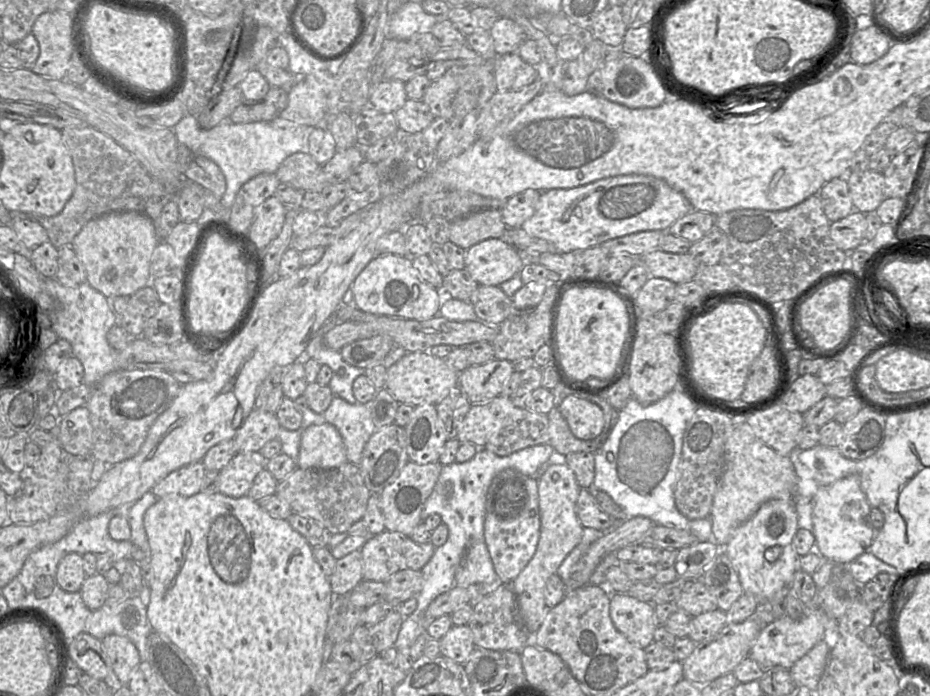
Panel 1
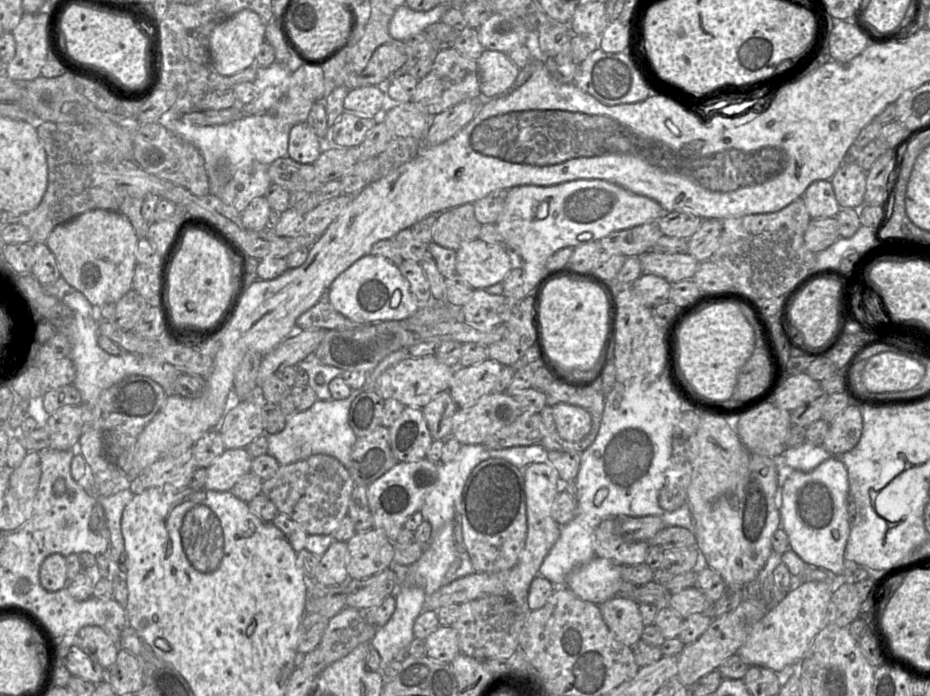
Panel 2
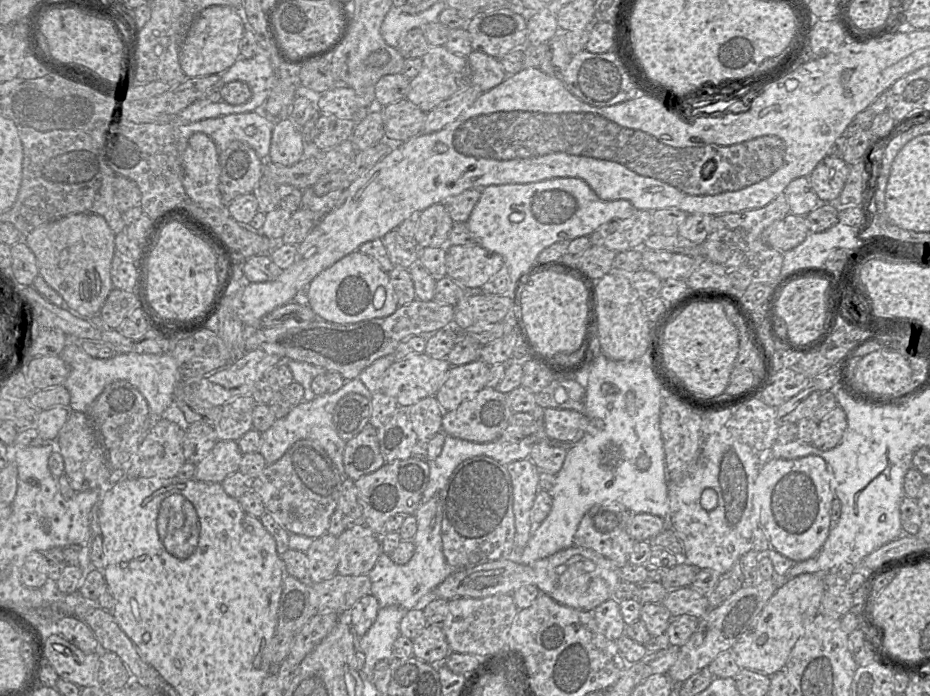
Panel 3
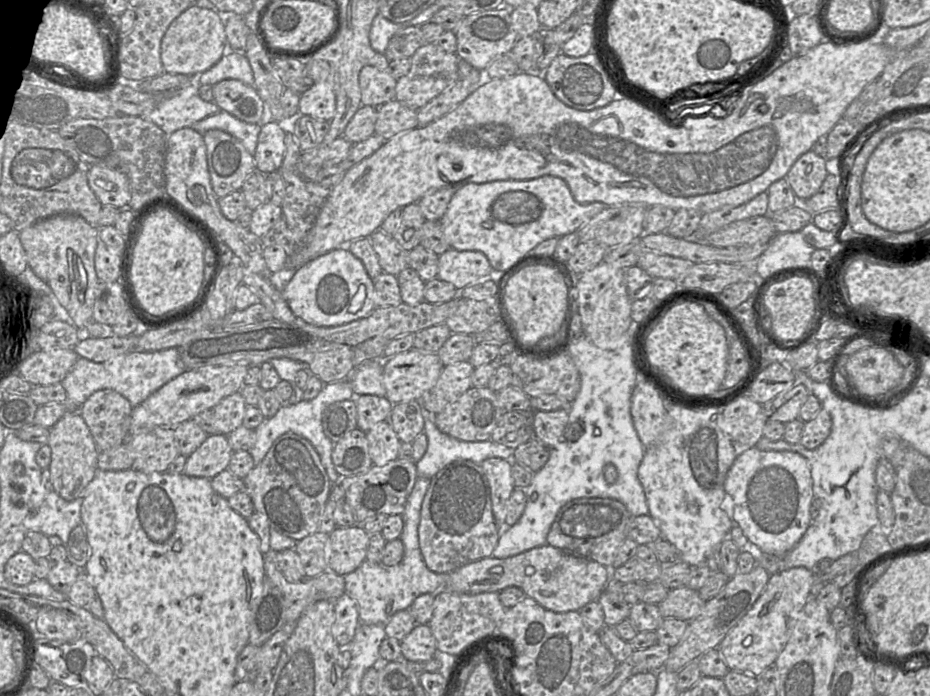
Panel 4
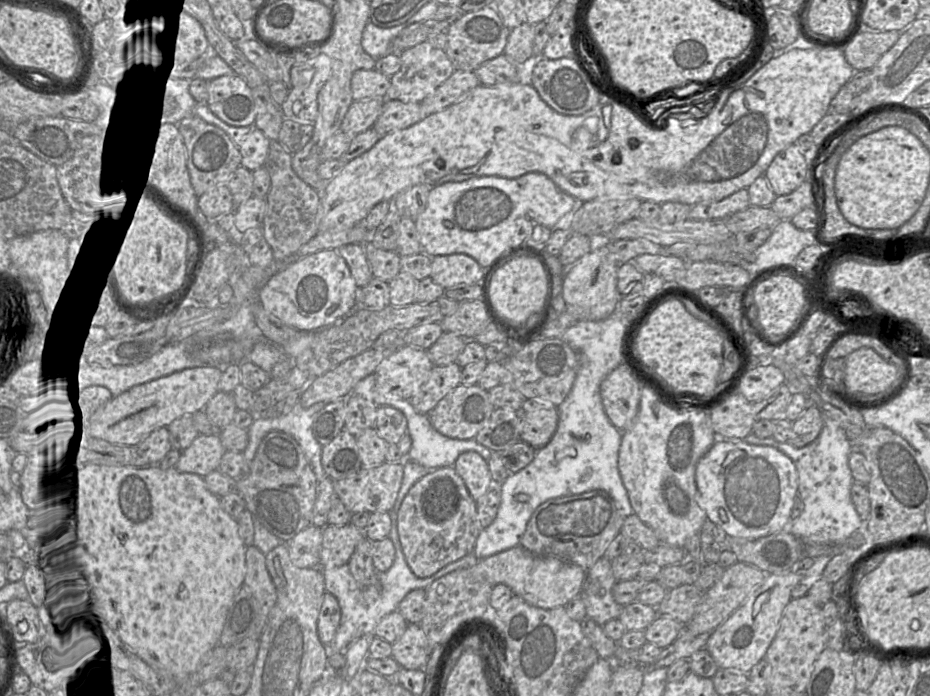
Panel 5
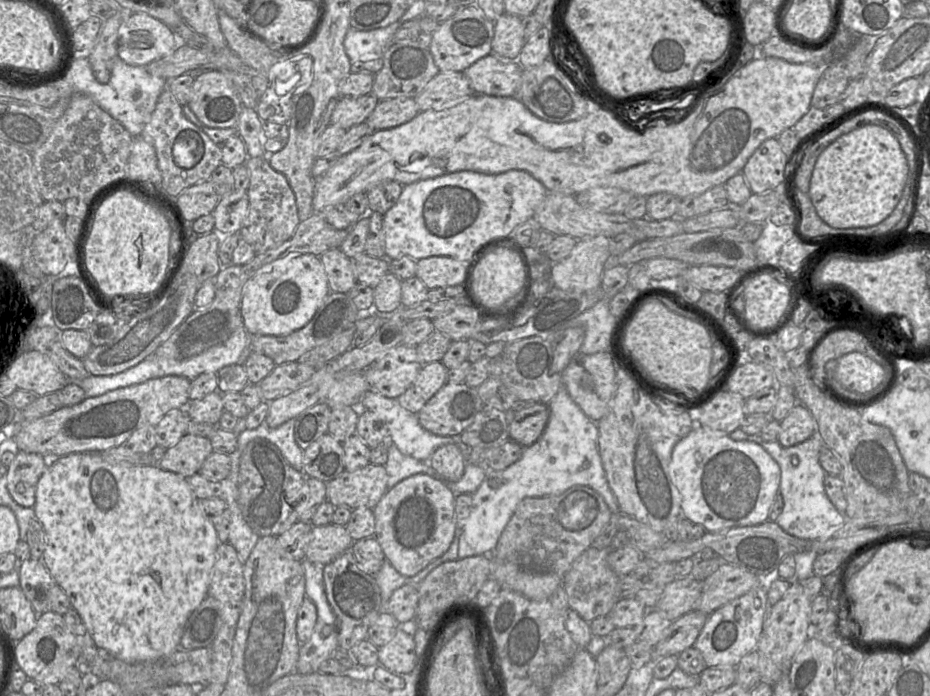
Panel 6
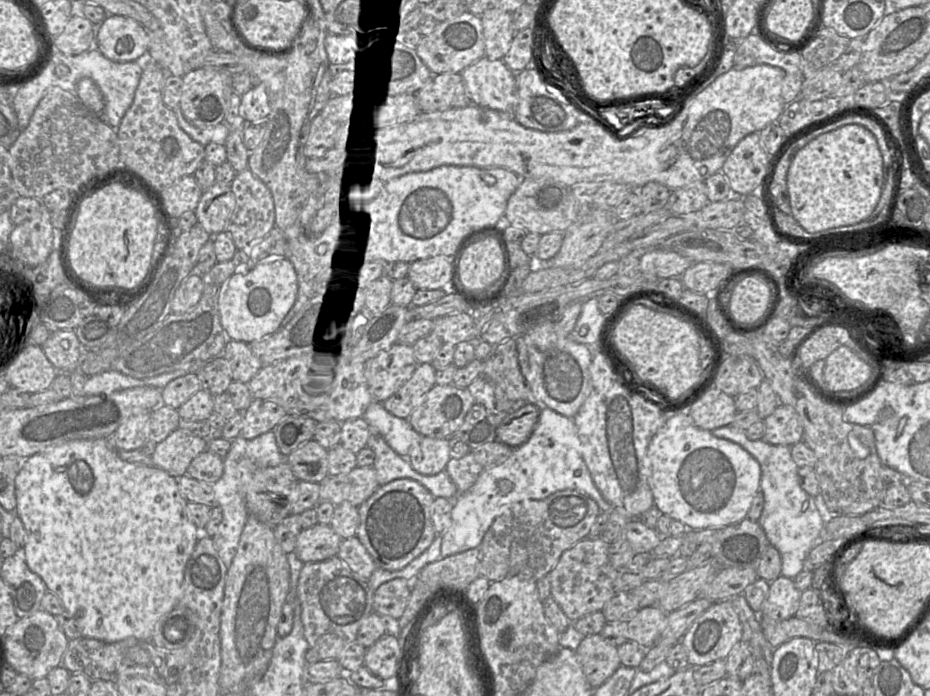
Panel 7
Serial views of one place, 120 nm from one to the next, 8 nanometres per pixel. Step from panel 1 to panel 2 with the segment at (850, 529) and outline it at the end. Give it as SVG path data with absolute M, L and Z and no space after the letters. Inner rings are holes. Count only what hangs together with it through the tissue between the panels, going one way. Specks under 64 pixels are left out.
M833 456L810 472L791 471L779 493L780 528L788 536L790 549L806 565L826 569L835 576L844 572L844 553L850 534L848 493L847 469Z

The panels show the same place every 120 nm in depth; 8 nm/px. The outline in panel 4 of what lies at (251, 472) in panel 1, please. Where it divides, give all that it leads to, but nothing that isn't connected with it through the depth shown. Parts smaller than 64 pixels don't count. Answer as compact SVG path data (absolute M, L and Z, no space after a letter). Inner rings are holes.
M208 435L205 441L186 458L183 473L192 477L212 479L228 468L232 453L226 435Z

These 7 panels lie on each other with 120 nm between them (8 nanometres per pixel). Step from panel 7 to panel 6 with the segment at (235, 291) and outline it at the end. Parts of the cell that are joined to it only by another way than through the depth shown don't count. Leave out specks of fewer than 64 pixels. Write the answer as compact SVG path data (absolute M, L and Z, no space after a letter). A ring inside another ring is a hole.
M292 253L263 266L245 283L240 305L244 326L251 335L286 336L303 328L330 292L320 257Z

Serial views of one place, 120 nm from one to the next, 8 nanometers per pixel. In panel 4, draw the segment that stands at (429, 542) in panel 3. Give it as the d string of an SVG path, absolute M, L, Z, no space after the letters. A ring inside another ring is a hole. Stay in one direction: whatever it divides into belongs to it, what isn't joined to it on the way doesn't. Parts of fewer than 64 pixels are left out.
M418 477L407 499L402 514L404 528L399 538L404 544L402 561L395 566L364 561L355 571L344 575L345 594L356 601L359 619L378 619L380 624L384 625L397 612L409 609L418 596L437 593L448 580L450 573L436 573L428 569L419 546L418 526L421 506L429 483L430 479Z

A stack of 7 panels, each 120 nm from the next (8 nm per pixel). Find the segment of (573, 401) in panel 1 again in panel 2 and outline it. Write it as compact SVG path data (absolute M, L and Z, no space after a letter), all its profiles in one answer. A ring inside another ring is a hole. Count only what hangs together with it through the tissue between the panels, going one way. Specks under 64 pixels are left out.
M558 403L552 415L560 437L566 441L579 442L591 430L591 415L584 408L568 403Z

